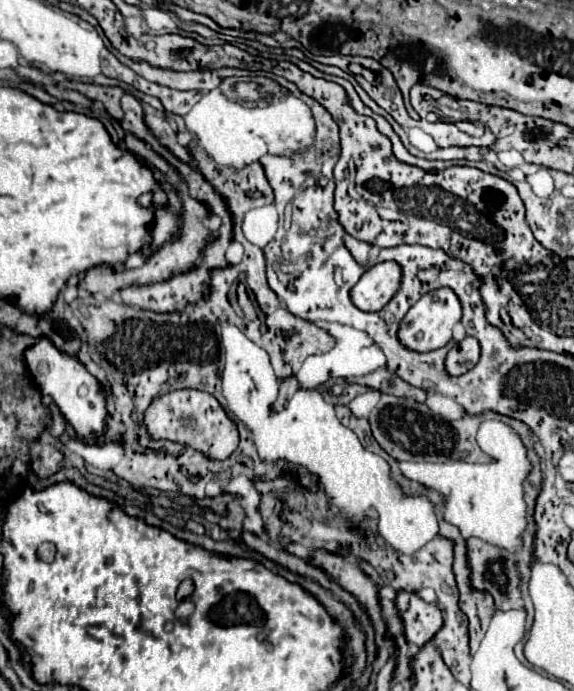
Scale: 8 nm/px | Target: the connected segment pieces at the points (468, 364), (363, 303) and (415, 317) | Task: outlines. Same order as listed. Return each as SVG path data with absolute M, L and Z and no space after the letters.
M464 337L458 345L454 345L448 351L446 371L450 375L454 375L454 377L464 375L464 373L468 373L478 363L478 357L480 357L478 341L474 337Z
M392 261L370 267L350 289L350 299L360 311L380 311L400 285L400 267Z
M450 289L430 291L416 305L412 305L406 317L400 321L398 339L406 349L416 351L416 353L428 353L428 351L440 349L452 339L452 329L460 321L460 317L462 317L462 309L454 291Z

